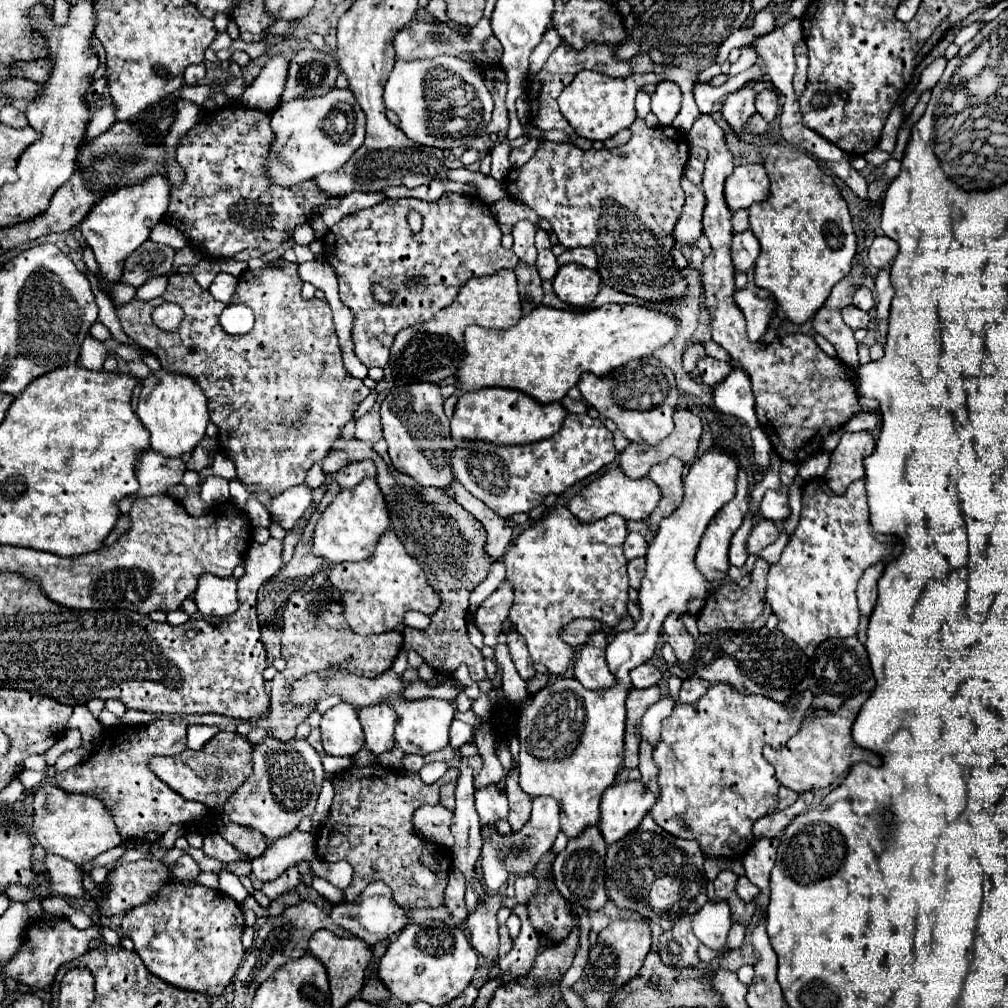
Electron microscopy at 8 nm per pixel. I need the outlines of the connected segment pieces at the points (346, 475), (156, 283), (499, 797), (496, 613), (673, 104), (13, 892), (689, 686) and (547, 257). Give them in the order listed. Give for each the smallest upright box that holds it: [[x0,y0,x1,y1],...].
[[335,460,375,490],[137,276,167,302],[475,784,509,826],[475,582,513,646],[651,80,681,124],[5,884,35,902],[679,678,709,702],[535,250,559,280]]

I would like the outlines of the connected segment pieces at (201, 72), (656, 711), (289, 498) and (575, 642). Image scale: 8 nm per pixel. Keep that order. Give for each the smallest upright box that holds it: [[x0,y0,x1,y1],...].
[[185,64,205,86],[641,696,673,746],[269,482,313,530],[561,620,601,646]]

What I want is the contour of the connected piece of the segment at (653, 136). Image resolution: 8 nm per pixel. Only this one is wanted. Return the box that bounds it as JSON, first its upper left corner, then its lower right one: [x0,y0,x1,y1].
[505,118,689,300]

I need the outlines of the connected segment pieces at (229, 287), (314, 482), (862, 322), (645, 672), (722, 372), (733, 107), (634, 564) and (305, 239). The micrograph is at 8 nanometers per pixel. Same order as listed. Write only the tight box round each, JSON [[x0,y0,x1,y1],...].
[[209,272,237,304],[307,462,325,490],[841,306,871,330],[631,662,661,688],[697,356,731,388],[721,86,755,136],[629,558,645,590],[293,223,315,244]]

